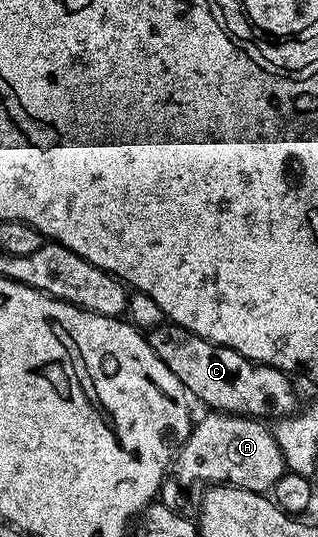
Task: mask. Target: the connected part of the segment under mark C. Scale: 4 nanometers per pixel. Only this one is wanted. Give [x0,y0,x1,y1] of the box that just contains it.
[146,324,300,420]

